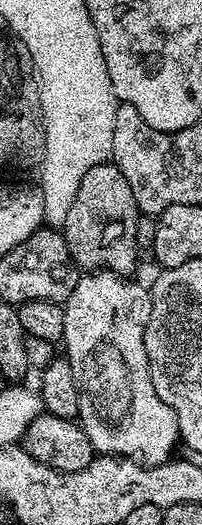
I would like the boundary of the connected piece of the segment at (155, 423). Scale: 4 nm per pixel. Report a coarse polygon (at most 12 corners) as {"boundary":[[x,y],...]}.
{"boundary":[[105,271],[64,302],[95,454],[163,465],[178,420],[142,340],[150,290]]}

